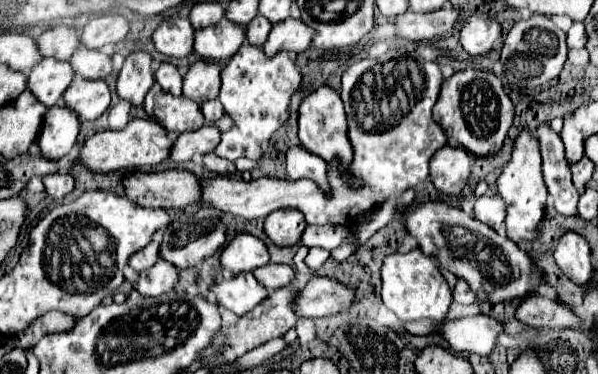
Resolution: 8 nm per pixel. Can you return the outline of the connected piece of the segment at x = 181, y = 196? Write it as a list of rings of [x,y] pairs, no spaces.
[[[166,169],[156,173],[136,171],[124,179],[124,191],[126,191],[126,197],[152,209],[184,209],[188,205],[202,203],[202,185],[198,183],[200,183],[200,177],[196,177],[186,169]]]

